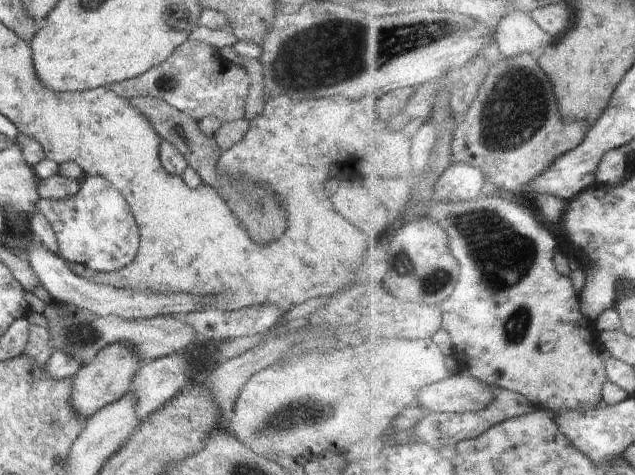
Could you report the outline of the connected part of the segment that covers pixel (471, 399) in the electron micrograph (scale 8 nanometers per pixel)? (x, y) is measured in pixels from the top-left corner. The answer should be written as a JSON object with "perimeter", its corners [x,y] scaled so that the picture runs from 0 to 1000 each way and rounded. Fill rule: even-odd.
{"perimeter":[[[734,783],[671,813],[655,855],[677,869],[739,869],[769,859],[781,836],[775,813]]]}

